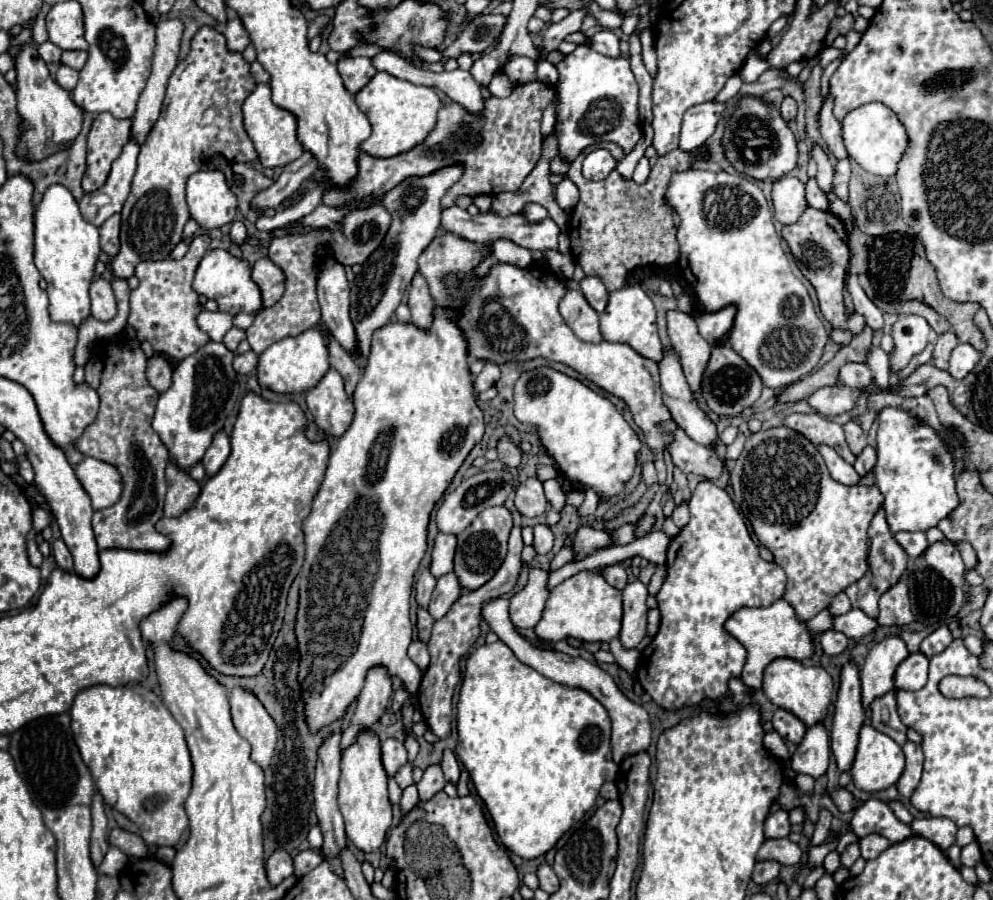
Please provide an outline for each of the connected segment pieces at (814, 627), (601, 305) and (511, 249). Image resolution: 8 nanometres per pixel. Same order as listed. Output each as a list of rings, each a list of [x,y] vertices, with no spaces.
[[[823,610],[823,612],[819,612],[815,618],[811,618],[805,626],[807,626],[807,630],[809,632],[813,632],[813,634],[817,634],[817,632],[825,632],[825,630],[831,630],[831,614],[827,612],[827,610]]]
[[[587,276],[587,278],[583,278],[583,280],[579,282],[579,286],[581,286],[581,292],[583,292],[583,296],[587,298],[589,306],[591,306],[595,312],[601,314],[601,312],[605,310],[605,306],[607,306],[607,298],[609,298],[609,292],[605,290],[603,282],[601,282],[599,278],[595,278],[595,276]]]
[[[497,240],[493,242],[493,248],[491,248],[491,254],[477,266],[477,274],[485,274],[491,264],[495,262],[507,262],[507,264],[515,264],[519,268],[527,268],[533,258],[531,258],[531,252],[527,248],[521,248],[517,244],[513,244],[511,240]]]

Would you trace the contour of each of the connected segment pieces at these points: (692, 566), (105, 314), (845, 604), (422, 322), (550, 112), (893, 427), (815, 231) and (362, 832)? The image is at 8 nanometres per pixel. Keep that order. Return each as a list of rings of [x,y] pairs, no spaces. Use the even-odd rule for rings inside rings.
[[[711,480],[699,482],[689,500],[689,512],[689,524],[671,540],[667,550],[667,580],[657,594],[661,628],[653,642],[641,652],[637,666],[637,680],[643,690],[667,710],[695,706],[703,698],[721,698],[727,692],[729,678],[741,676],[747,652],[725,632],[725,620],[741,606],[771,606],[783,596],[787,582],[785,572],[777,564],[769,564],[759,556],[757,544],[751,540],[741,514],[723,488],[717,488]]]
[[[105,278],[93,280],[89,288],[89,296],[91,296],[91,316],[95,316],[101,322],[109,322],[115,318],[117,302],[109,280]]]
[[[839,592],[839,594],[833,598],[833,602],[831,602],[831,606],[829,606],[829,612],[831,612],[833,616],[839,616],[839,614],[847,614],[849,610],[851,610],[851,602],[849,602],[847,594],[845,594],[845,592]]]
[[[419,272],[413,278],[413,284],[411,284],[411,290],[407,296],[407,306],[411,310],[411,322],[417,328],[427,330],[433,322],[433,310],[435,308],[433,308],[433,298],[429,294],[427,282]]]
[[[553,102],[553,104],[543,112],[543,122],[541,122],[541,134],[543,134],[543,140],[549,138],[551,132],[553,132],[553,124],[555,124],[555,104],[557,104],[557,102]]]
[[[897,406],[879,410],[877,428],[877,464],[875,484],[885,496],[885,514],[891,532],[929,530],[937,526],[959,504],[955,492],[953,454],[947,442],[929,424],[919,422],[913,414]]]
[[[807,208],[805,214],[795,222],[783,228],[783,238],[787,240],[791,254],[797,260],[799,270],[803,276],[815,286],[817,298],[819,298],[819,308],[825,320],[833,328],[847,328],[853,334],[861,332],[865,326],[865,318],[859,314],[853,314],[851,318],[845,316],[845,302],[843,302],[843,282],[847,274],[847,262],[849,262],[849,248],[847,248],[847,232],[843,222],[823,210]]]
[[[369,730],[361,732],[355,744],[343,750],[337,802],[345,820],[345,834],[353,846],[361,852],[379,850],[391,826],[391,802],[387,798],[387,774],[381,764],[381,742]]]

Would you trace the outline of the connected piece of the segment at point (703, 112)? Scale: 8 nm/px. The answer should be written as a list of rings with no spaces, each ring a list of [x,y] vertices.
[[[703,102],[689,108],[683,116],[679,148],[683,152],[693,152],[705,144],[705,140],[715,132],[715,126],[721,118],[725,104],[719,102]]]

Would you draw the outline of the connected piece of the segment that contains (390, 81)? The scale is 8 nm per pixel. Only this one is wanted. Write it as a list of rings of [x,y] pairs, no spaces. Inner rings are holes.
[[[377,72],[357,94],[357,106],[367,114],[371,122],[371,136],[361,142],[361,150],[375,158],[389,158],[411,150],[433,130],[441,100],[429,86],[415,86],[407,80],[399,80],[387,72]]]

